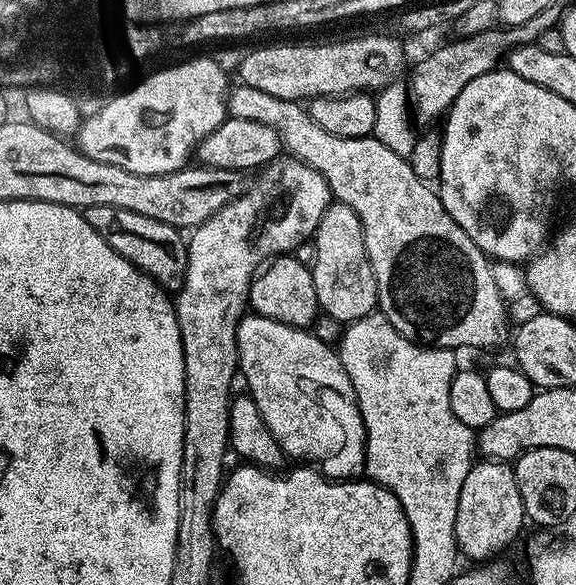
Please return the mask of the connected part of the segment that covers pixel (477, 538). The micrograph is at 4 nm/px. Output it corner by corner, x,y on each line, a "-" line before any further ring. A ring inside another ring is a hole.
476,460
465,479
465,487
461,487
461,499
457,503
455,534
460,554
464,558
491,557
518,535
522,525
525,525
525,514
514,468
501,461

